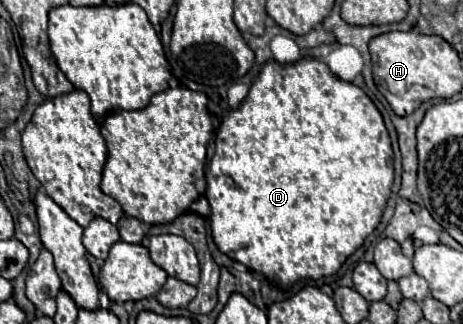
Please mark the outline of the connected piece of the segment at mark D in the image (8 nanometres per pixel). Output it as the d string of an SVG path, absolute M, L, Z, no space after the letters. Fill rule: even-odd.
M302 59L296 65L278 65L268 61L260 71L258 83L250 87L248 97L242 101L240 107L232 109L216 135L216 153L210 161L210 169L206 173L206 199L210 203L210 229L212 239L218 249L228 255L230 259L246 265L250 271L264 275L270 283L280 285L280 289L290 289L296 281L312 279L318 281L322 277L334 275L344 261L364 243L364 239L378 227L386 203L390 199L390 189L394 183L394 155L388 131L384 127L380 111L374 107L370 97L356 85L338 79L330 73L330 69L316 59Z

